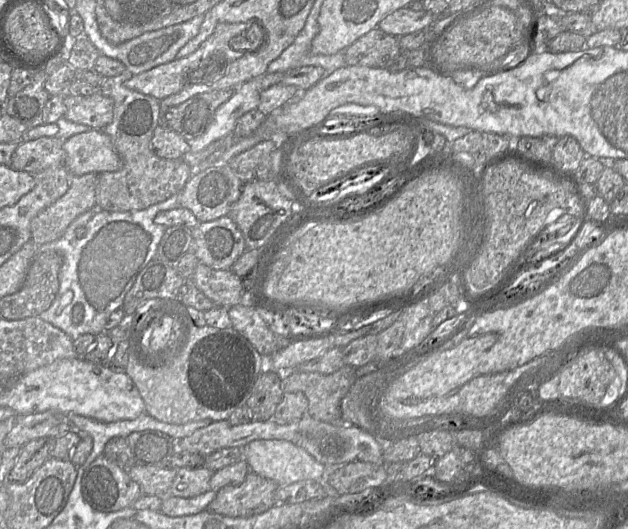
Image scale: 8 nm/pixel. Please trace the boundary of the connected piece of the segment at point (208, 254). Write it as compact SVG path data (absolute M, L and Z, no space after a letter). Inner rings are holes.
M228 215L200 222L192 236L199 262L215 270L230 269L247 250L242 232Z

